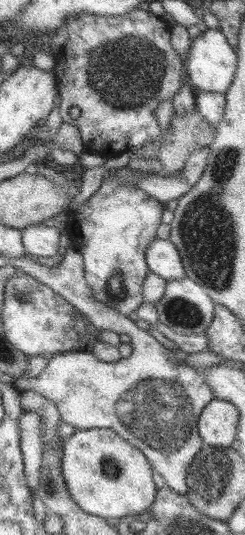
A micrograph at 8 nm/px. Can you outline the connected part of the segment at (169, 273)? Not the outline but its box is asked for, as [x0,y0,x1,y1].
[144,238,185,282]

